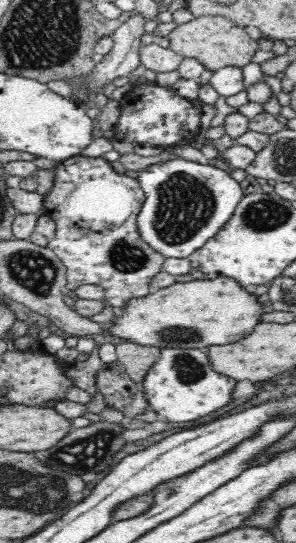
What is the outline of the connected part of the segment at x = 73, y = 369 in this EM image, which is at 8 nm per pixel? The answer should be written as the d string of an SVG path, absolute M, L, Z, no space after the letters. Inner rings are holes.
M95 345L89 358L82 362L73 362L69 366L64 365L64 374L72 380L74 386L78 386L80 389L90 394L90 401L95 399L98 393L96 389L96 375L104 363L101 361L98 355L99 345Z

